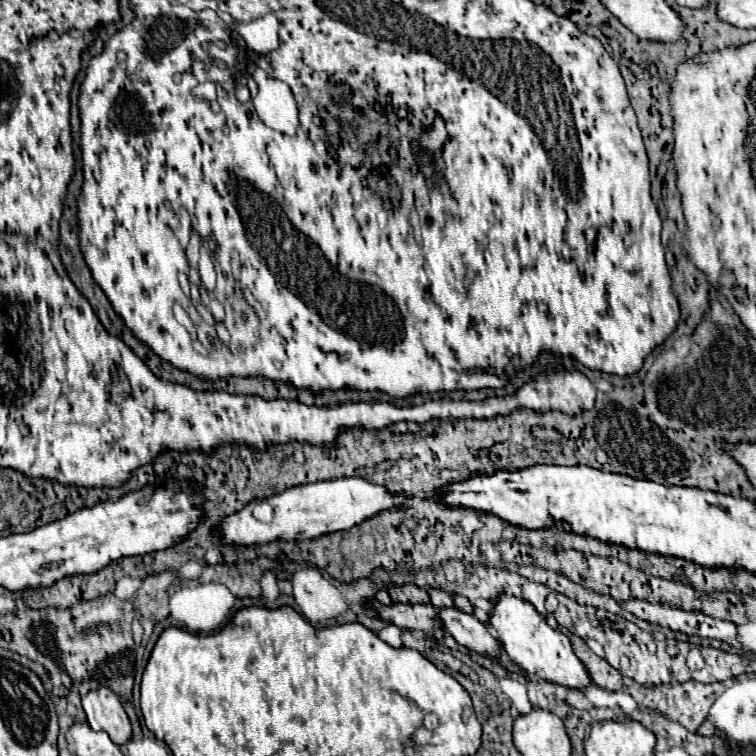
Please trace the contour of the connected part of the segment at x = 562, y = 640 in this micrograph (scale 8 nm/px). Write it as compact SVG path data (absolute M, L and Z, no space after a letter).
M505 594L505 598L499 598L495 602L495 612L489 620L489 626L497 630L497 640L501 642L509 658L521 664L525 672L537 674L537 678L543 678L547 682L561 684L567 688L577 688L577 690L583 690L593 684L587 668L575 656L569 638L563 632L549 628L543 616L537 614L535 606L529 606L529 602L521 598L509 598Z

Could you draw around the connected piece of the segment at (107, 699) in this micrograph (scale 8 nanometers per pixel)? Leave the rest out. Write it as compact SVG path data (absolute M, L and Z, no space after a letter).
M109 688L91 690L83 698L83 710L93 730L103 730L115 744L125 744L131 738L131 722L119 702L119 696Z

